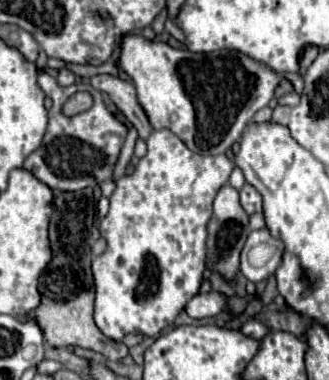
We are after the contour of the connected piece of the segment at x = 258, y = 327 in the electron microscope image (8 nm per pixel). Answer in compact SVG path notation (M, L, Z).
M249 319L247 323L243 323L241 333L247 337L253 337L253 339L263 339L269 333L269 327L259 319Z

